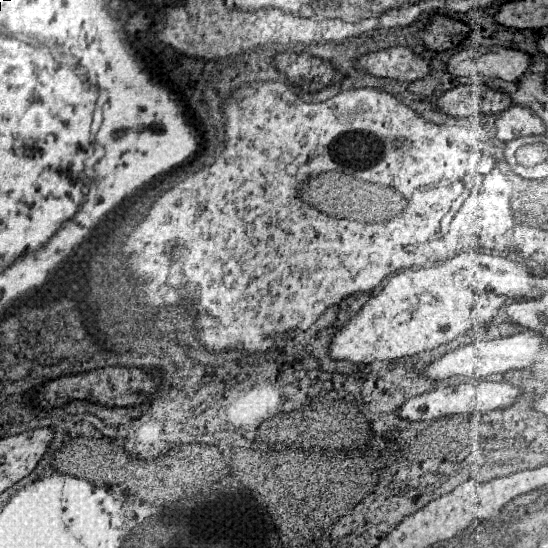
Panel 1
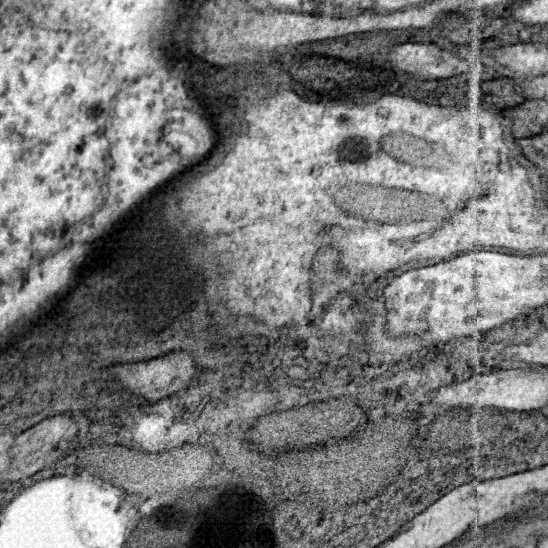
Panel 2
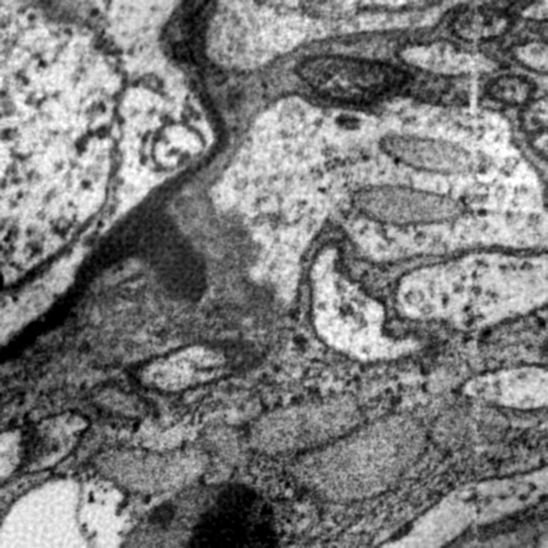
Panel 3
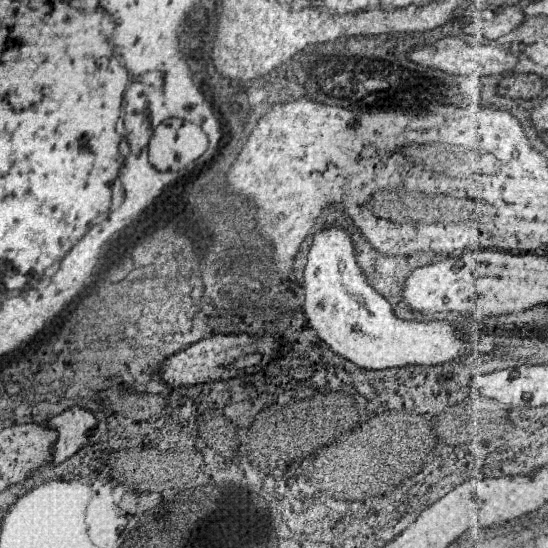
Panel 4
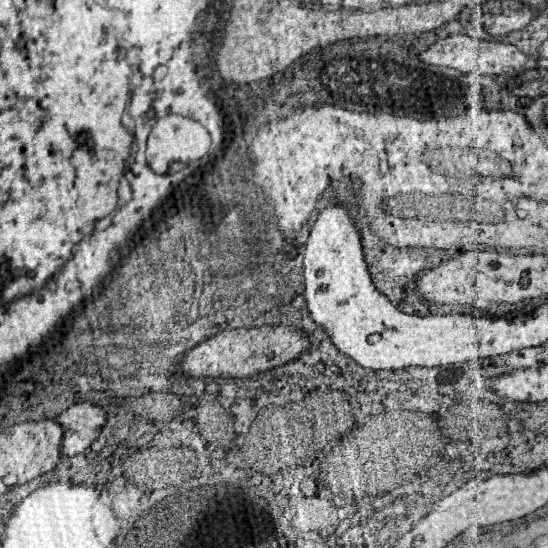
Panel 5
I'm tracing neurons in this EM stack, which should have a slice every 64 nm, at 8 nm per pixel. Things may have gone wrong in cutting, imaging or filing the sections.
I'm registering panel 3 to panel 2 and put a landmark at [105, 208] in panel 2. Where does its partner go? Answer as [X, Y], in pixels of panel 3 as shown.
[105, 208]

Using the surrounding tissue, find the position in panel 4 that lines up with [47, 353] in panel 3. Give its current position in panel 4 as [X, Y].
[47, 353]

